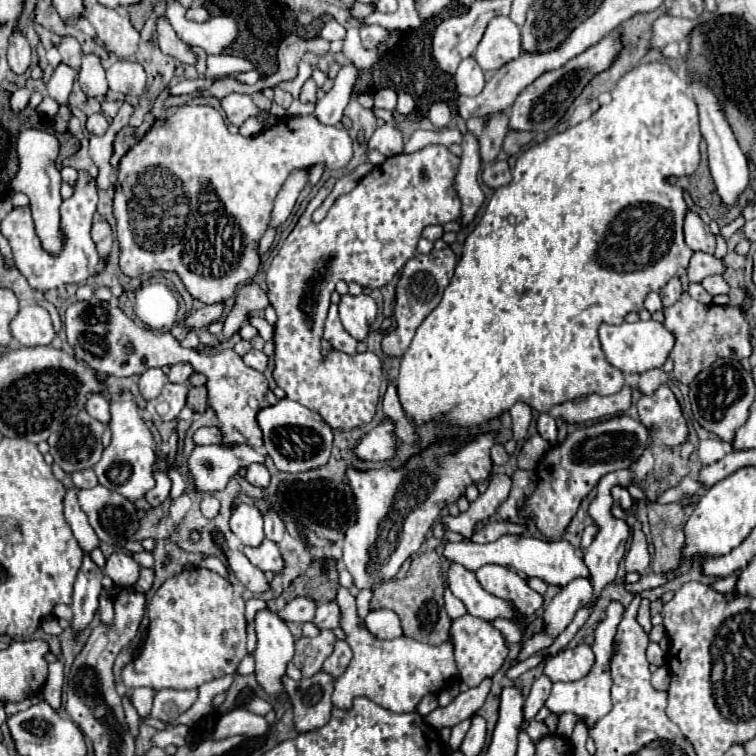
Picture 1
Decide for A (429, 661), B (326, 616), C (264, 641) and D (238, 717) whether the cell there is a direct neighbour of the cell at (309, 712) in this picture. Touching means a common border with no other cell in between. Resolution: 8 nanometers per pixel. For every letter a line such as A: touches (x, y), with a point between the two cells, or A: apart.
A: touches (332, 693)
B: apart
C: touches (283, 686)
D: apart

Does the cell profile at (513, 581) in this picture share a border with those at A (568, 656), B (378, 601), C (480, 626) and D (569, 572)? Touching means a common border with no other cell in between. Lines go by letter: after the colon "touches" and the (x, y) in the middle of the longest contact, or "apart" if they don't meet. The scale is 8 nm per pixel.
A: apart
B: apart
C: apart
D: touches (503, 565)

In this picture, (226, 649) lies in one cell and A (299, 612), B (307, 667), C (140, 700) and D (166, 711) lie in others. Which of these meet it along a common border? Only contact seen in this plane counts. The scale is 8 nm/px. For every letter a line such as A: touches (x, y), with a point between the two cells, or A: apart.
A: apart
B: apart
C: touches (145, 686)
D: touches (177, 689)

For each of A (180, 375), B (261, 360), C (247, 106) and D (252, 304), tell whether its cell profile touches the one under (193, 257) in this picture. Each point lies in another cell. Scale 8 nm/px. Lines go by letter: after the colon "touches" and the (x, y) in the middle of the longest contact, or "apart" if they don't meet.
A: apart
B: apart
C: touches (224, 116)
D: touches (242, 285)

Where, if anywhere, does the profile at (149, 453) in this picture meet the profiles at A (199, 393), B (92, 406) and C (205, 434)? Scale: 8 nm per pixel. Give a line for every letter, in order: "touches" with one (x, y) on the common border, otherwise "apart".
A: apart
B: touches (110, 412)
C: apart

